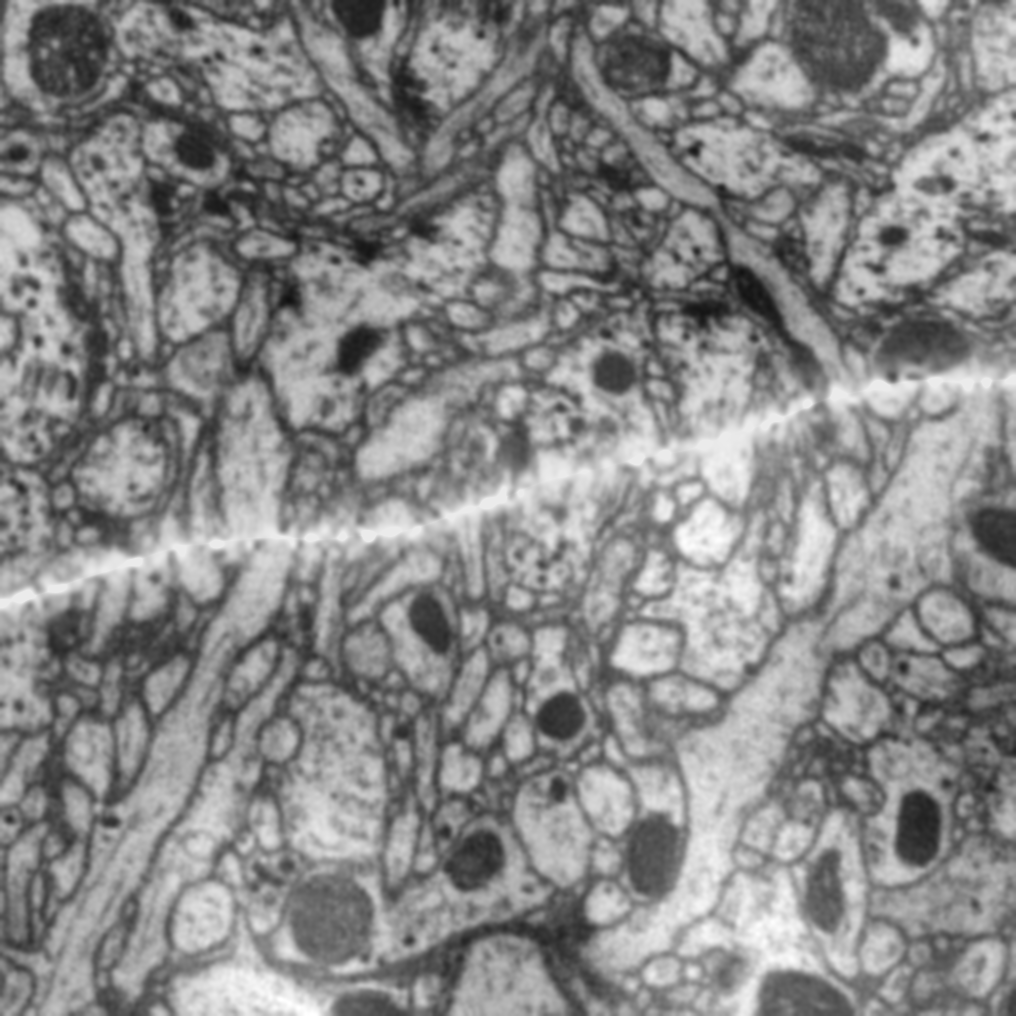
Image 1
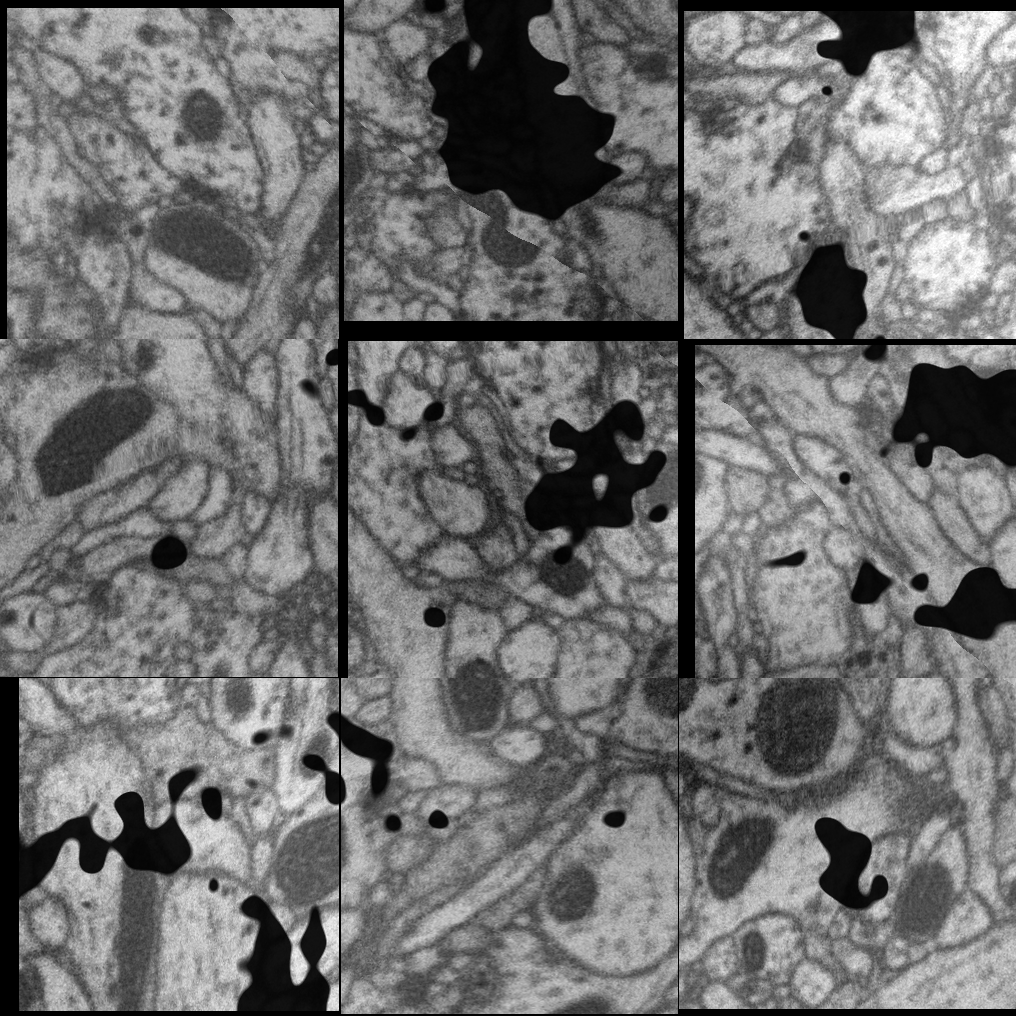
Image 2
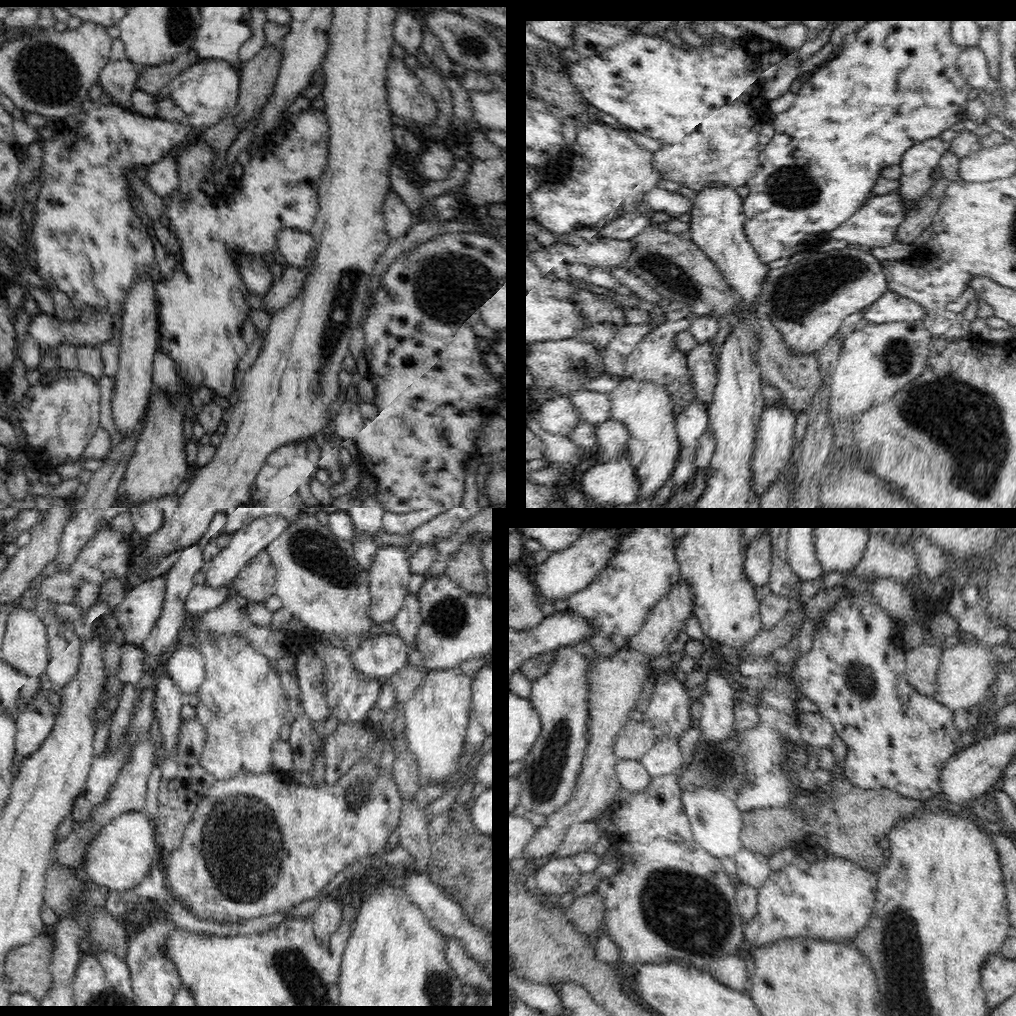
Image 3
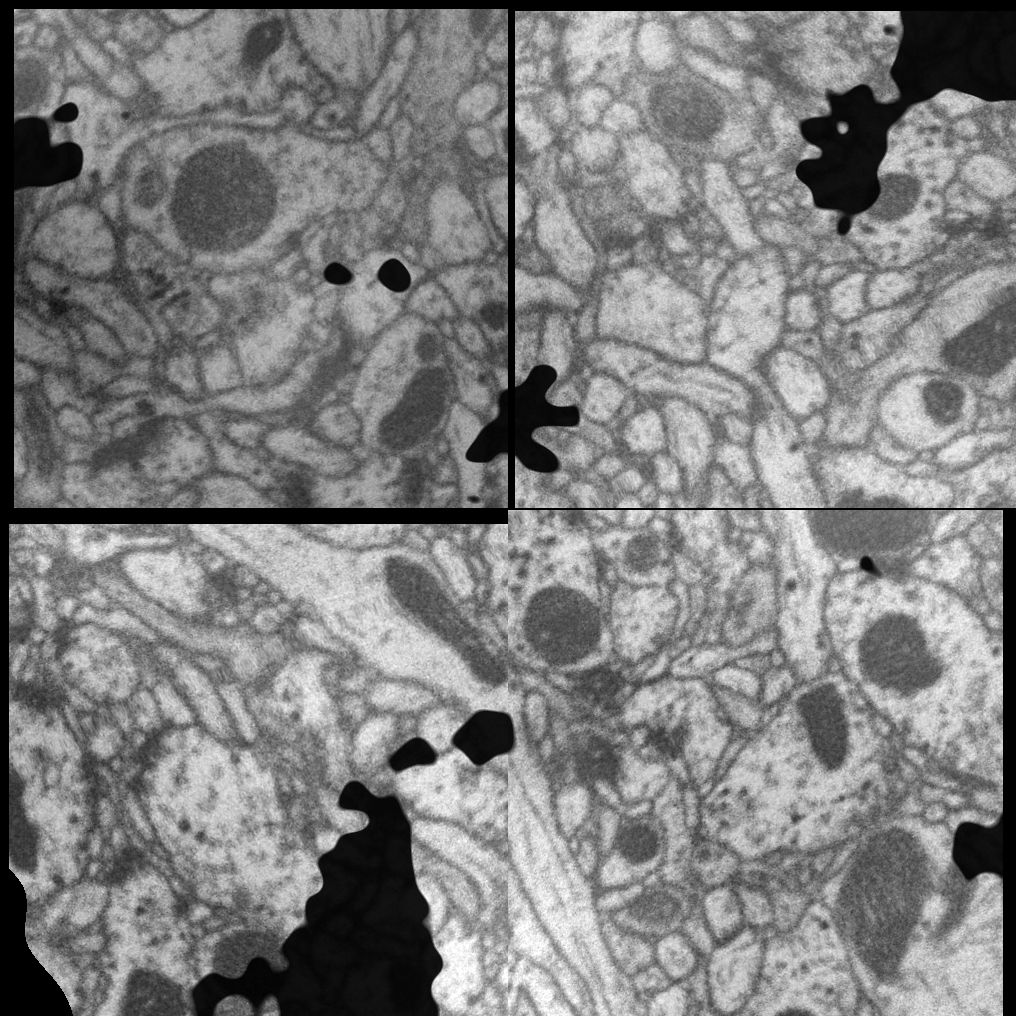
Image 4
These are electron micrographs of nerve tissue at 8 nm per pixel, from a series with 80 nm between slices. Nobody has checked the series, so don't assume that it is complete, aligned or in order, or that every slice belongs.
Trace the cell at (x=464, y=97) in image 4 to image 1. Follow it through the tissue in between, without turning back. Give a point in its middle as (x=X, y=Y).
(x=606, y=903)

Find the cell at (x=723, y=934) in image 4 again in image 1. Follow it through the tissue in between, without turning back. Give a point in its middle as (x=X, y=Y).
(x=681, y=73)

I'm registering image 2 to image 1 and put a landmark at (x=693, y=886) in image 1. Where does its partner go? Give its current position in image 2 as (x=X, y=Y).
(x=429, y=728)

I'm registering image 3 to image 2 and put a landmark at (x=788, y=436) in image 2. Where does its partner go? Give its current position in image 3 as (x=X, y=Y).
(x=172, y=573)

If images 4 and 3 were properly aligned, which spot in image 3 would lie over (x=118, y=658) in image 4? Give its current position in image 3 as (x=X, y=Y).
(x=86, y=410)

